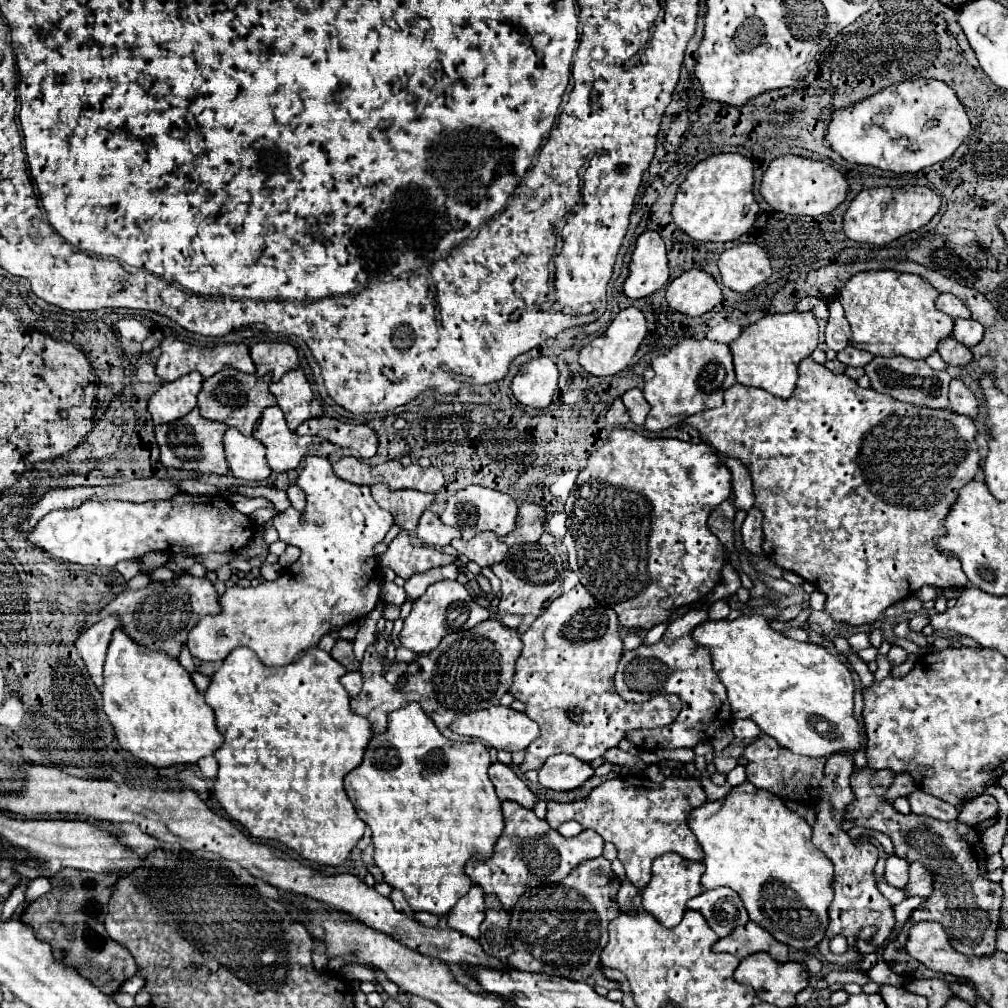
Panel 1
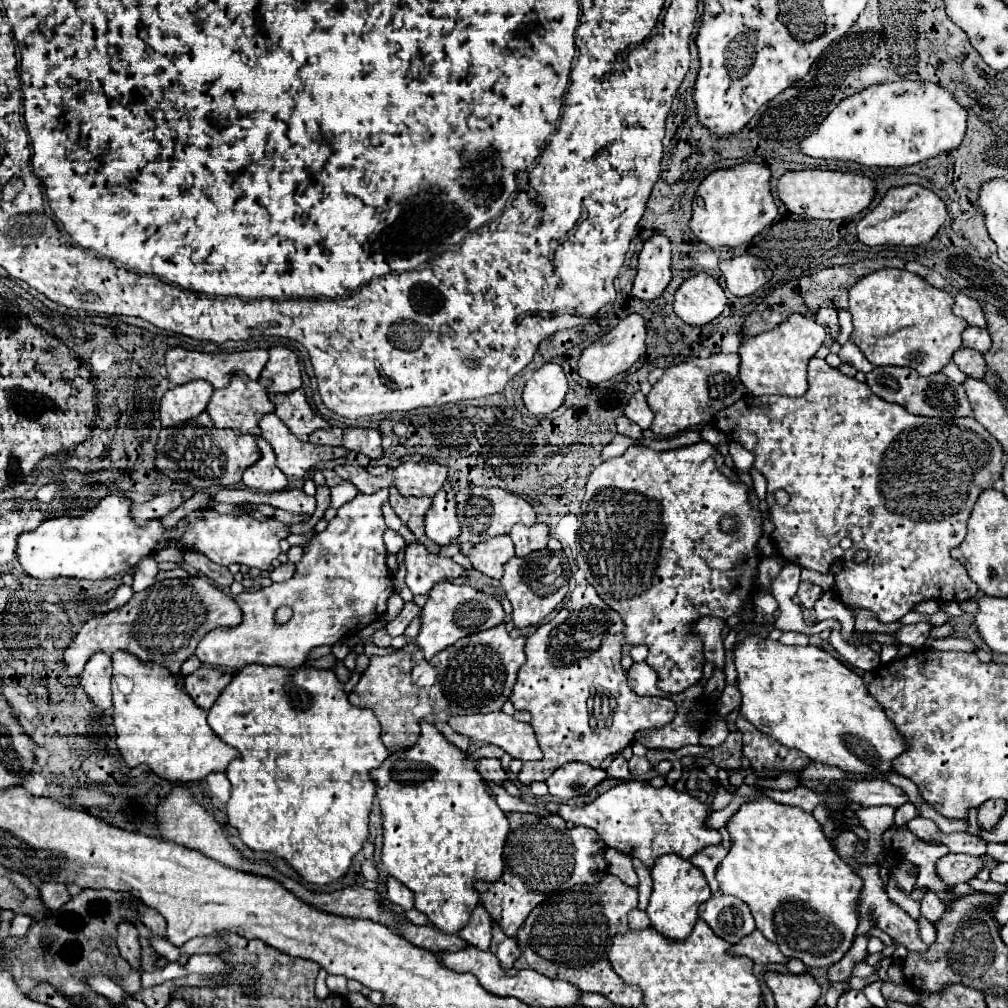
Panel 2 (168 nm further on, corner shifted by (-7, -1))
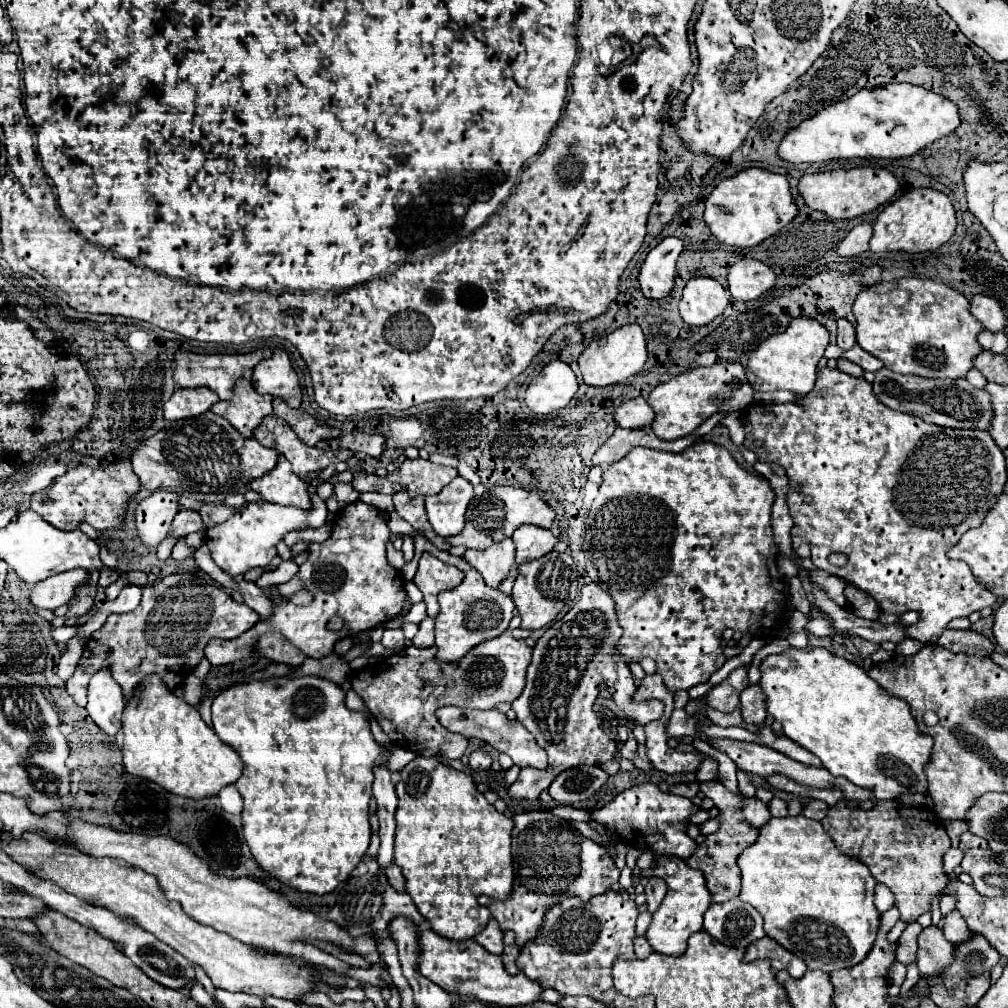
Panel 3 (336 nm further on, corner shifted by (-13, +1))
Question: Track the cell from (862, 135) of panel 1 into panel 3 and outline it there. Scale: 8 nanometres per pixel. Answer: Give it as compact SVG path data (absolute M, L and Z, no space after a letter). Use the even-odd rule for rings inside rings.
M914 84L864 88L852 98L820 110L814 118L790 130L778 146L778 156L800 162L828 162L836 158L904 158L948 136L960 126L958 106L932 90Z

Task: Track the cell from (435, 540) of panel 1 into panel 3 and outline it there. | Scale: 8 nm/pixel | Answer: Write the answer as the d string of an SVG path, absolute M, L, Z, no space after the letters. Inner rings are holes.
M456 476L448 486L444 486L442 492L426 496L426 512L434 532L442 538L460 534L464 528L464 514L472 496L472 484L462 476Z

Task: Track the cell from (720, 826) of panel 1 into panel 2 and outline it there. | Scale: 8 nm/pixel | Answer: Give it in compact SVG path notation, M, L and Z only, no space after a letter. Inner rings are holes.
M758 796L732 816L726 830L732 836L732 846L716 872L720 892L746 902L756 920L756 928L770 942L778 944L784 956L802 960L806 968L828 968L842 960L856 936L862 880L854 868L836 854L816 818L802 808L784 806L766 796Z

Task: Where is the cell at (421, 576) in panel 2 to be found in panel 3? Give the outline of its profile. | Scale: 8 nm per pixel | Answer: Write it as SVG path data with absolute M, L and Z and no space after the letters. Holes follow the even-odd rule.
M424 552L418 562L418 572L414 576L414 584L420 588L424 594L424 602L428 606L428 614L436 616L438 614L438 592L450 590L458 586L464 578L464 572L452 564L446 564L432 556L430 552Z

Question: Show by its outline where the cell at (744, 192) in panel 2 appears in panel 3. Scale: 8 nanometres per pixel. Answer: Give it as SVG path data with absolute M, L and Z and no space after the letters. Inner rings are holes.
M748 168L730 178L724 178L704 200L704 220L710 232L728 246L750 248L780 232L794 216L796 204L790 194L788 180L782 174L764 168Z

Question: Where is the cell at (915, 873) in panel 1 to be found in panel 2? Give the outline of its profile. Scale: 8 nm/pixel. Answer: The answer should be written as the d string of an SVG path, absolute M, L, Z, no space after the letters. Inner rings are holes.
M946 854L944 858L938 860L938 874L946 884L956 886L960 882L972 880L984 868L984 864L986 860L982 856Z

